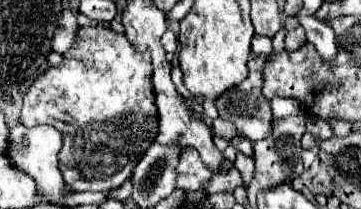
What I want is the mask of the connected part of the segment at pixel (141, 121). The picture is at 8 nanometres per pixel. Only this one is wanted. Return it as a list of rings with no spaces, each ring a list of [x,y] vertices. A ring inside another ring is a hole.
[[[79,27],[77,29],[77,39],[73,43],[73,47],[63,55],[61,65],[57,67],[49,67],[47,71],[39,73],[29,91],[23,95],[23,107],[21,107],[21,123],[25,127],[37,127],[37,125],[51,125],[57,127],[63,133],[63,147],[59,153],[59,169],[63,173],[63,179],[67,183],[71,183],[71,187],[75,187],[75,191],[111,191],[115,187],[119,187],[125,179],[131,177],[131,171],[135,169],[135,163],[139,163],[139,159],[143,157],[143,151],[147,151],[147,147],[155,141],[157,137],[157,129],[159,129],[159,119],[157,119],[157,107],[155,107],[155,93],[153,93],[153,83],[151,83],[151,53],[149,51],[137,51],[123,33],[115,33],[111,27]]]

